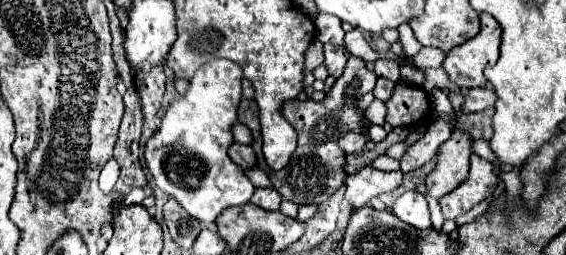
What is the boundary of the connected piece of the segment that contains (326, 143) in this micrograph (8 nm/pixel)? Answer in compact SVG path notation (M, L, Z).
M353 56L347 62L347 68L341 74L341 78L337 78L337 82L325 94L325 100L321 100L321 102L315 102L315 100L285 102L283 114L291 122L291 126L297 130L299 146L297 146L293 158L289 160L289 164L285 166L285 170L273 172L273 170L269 170L269 166L263 168L269 174L273 188L277 188L277 192L285 200L291 200L295 204L315 204L317 206L317 204L325 202L325 198L333 196L343 186L343 182L347 178L347 172L343 170L345 152L339 148L337 140L347 130L355 130L361 134L365 122L367 122L367 126L371 126L367 116L363 112L359 112L355 106L357 106L357 100L365 92L375 88L375 80L377 80L377 76L365 68L365 62L357 56Z

